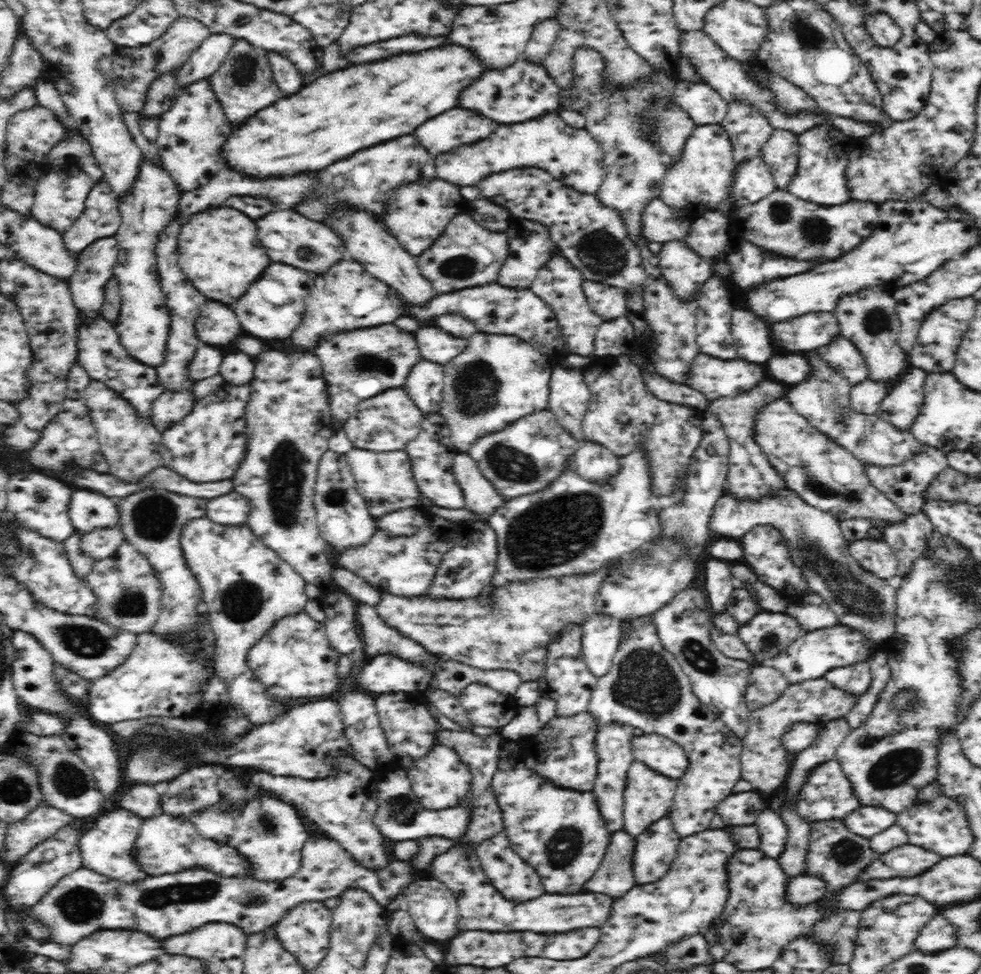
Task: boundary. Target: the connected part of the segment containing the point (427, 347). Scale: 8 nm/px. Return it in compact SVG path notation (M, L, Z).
M420 328L416 332L416 340L418 340L422 356L426 360L432 360L438 364L450 362L468 344L466 338L450 336L448 332L440 330L440 328Z

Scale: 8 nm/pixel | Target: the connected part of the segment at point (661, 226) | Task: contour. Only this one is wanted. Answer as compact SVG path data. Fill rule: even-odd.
M658 198L645 207L641 231L646 240L662 246L671 241L685 240L692 226L689 211L670 207Z

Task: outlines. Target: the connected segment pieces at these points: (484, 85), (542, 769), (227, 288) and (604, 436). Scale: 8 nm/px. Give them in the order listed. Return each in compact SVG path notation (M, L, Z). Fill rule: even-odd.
M520 59L503 69L490 69L484 72L466 92L462 92L458 106L482 114L500 124L518 124L537 119L540 115L559 113L562 110L561 88L550 78L541 64Z
M588 711L570 717L555 717L544 724L540 731L532 736L526 756L532 762L526 766L550 783L570 790L593 790L592 786L597 774L598 755L595 738L597 724Z
M218 208L210 216L208 212L194 214L182 226L178 254L184 274L198 288L198 292L224 304L246 292L254 276L260 276L270 264L262 244L256 244L256 224L232 208Z
M620 355L608 359L608 370L600 374L600 370L583 370L583 381L588 385L591 399L582 421L583 439L594 442L608 448L612 455L620 458L634 453L638 446L646 448L646 455L650 457L649 466L651 474L651 488L653 493L660 498L670 496L676 492L676 488L685 486L684 480L687 476L688 464L695 454L702 438L703 411L680 404L669 403L658 399L654 393L648 390L643 381L641 370L631 360L631 355ZM618 416L626 416L627 423L618 423Z

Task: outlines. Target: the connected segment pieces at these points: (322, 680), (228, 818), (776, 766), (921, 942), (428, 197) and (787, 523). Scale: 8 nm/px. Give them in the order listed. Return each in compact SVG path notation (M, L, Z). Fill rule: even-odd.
M306 611L285 616L274 623L249 650L250 671L266 686L266 695L274 701L314 696L330 698L347 687L347 681L337 676L340 655L330 646L324 623L314 620Z
M258 796L245 803L244 808L235 806L222 810L220 806L202 809L192 815L189 821L204 838L234 846L248 859L252 876L258 880L284 880L298 872L302 862L304 843L310 838L307 822L292 804L280 802L270 796Z
M826 678L804 681L788 686L778 699L762 708L750 711L748 733L742 740L741 779L748 780L765 797L778 792L787 781L792 764L788 760L788 751L782 746L781 736L792 724L798 722L826 724L829 721L845 718L852 710L858 697L850 695L828 683Z
M934 916L926 928L922 928L922 932L918 934L914 946L920 952L938 952L938 950L946 950L946 948L954 948L956 946L956 932L954 926L948 924L946 918L942 916Z
M435 179L426 183L411 183L390 193L383 224L400 242L406 252L420 256L443 234L446 225L457 215L472 214L472 202L468 202L457 185Z
M782 489L781 491L778 491L772 498L771 502L769 502L768 499L758 499L758 500L746 500L746 501L740 501L738 498L734 497L734 495L722 495L718 502L716 503L716 506L713 508L712 516L710 516L710 529L712 529L712 532L714 532L716 537L721 538L730 538L730 539L737 539L739 540L746 532L750 532L750 529L758 526L773 526L774 528L777 528L779 532L782 532L782 536L785 537L786 546L790 548L790 554L791 559L793 560L793 563L801 566L802 569L802 576L805 578L805 581L807 582L807 585L809 586L810 590L814 592L816 595L820 595L828 605L830 605L830 609L836 613L836 616L838 617L839 623L850 626L854 629L858 629L858 631L864 633L866 635L866 638L870 639L870 642L874 648L877 648L878 645L882 644L882 642L886 642L887 640L895 640L898 638L898 636L895 636L896 629L895 629L895 622L896 622L896 611L897 611L897 600L896 595L897 591L894 589L894 586L891 586L888 584L888 582L884 579L878 578L876 575L872 574L871 572L868 572L867 570L864 570L860 563L849 553L849 542L845 539L845 536L842 534L841 528L840 528L840 522L839 520L832 516L828 512L824 512L823 510L820 510L819 508L816 508L815 506L810 506L798 493L795 493L793 490L790 489Z

